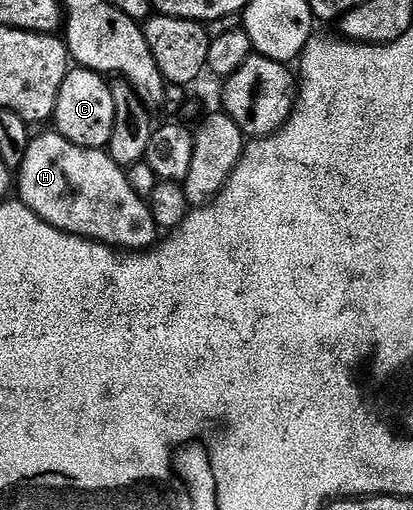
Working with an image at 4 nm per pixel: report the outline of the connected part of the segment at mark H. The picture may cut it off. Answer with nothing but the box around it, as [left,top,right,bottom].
[17,131,161,251]

